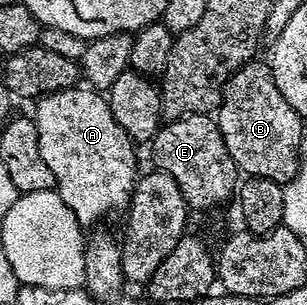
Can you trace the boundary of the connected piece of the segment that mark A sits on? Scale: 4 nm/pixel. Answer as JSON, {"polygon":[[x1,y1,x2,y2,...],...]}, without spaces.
{"polygon":[[91,88,80,89,63,90,39,99,34,121,40,133,42,158,54,172,59,194,80,222,89,224,133,201,138,183,137,147,114,118,107,97]]}

